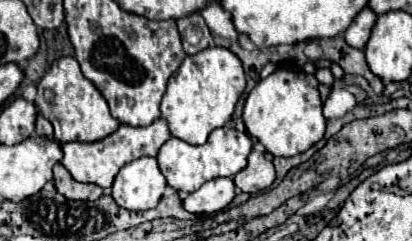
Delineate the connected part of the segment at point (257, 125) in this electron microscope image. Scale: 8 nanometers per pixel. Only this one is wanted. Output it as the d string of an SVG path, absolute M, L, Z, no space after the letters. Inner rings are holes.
M276 69L272 75L258 81L246 99L242 117L248 133L274 157L292 157L304 153L324 137L326 129L318 81L314 75L292 69Z

